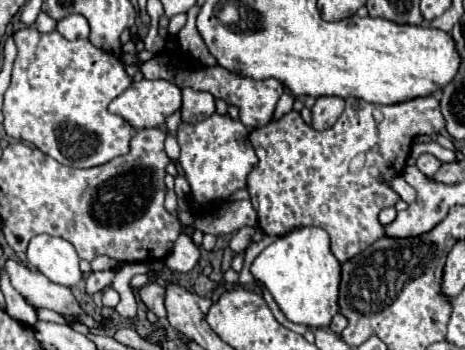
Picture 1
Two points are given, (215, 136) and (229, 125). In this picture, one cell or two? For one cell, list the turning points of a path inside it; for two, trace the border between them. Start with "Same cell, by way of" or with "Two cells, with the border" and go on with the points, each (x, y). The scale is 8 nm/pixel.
Same cell, by way of (224, 133)

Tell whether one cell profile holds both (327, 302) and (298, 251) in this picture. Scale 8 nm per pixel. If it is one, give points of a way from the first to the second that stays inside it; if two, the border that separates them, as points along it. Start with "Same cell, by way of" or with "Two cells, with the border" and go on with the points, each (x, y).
Same cell, by way of (312, 293), (292, 266)

